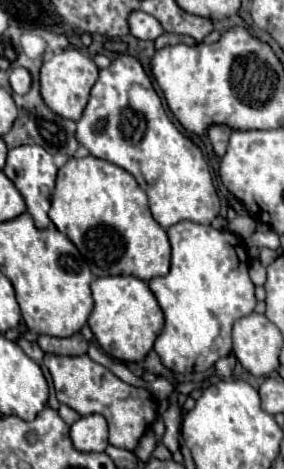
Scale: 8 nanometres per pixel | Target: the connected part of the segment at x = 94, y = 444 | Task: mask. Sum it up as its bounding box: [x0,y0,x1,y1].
[70,414,108,452]

